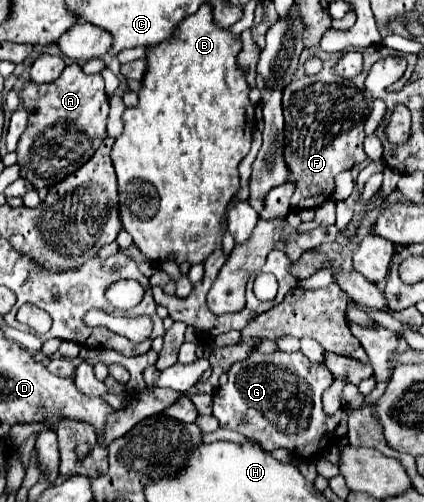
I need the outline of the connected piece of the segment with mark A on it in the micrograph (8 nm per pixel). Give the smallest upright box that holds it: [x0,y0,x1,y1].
[18,63,108,189]

